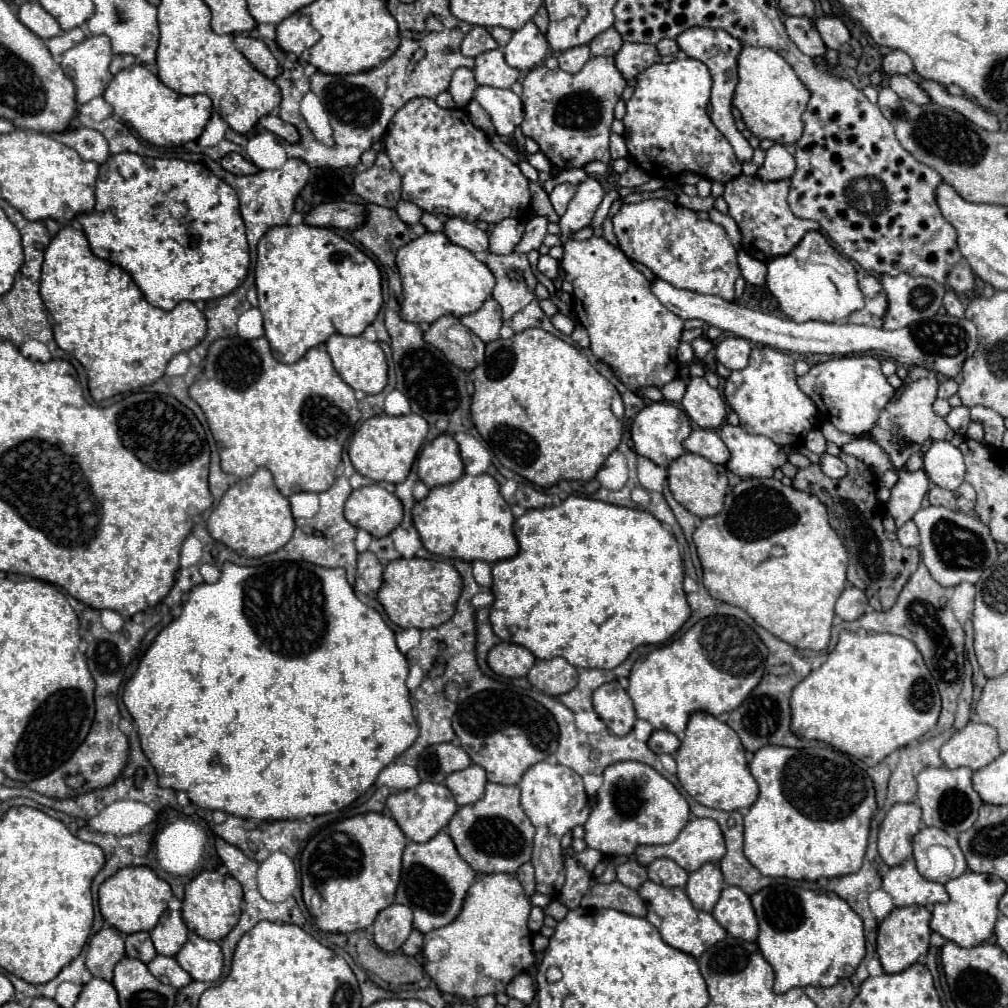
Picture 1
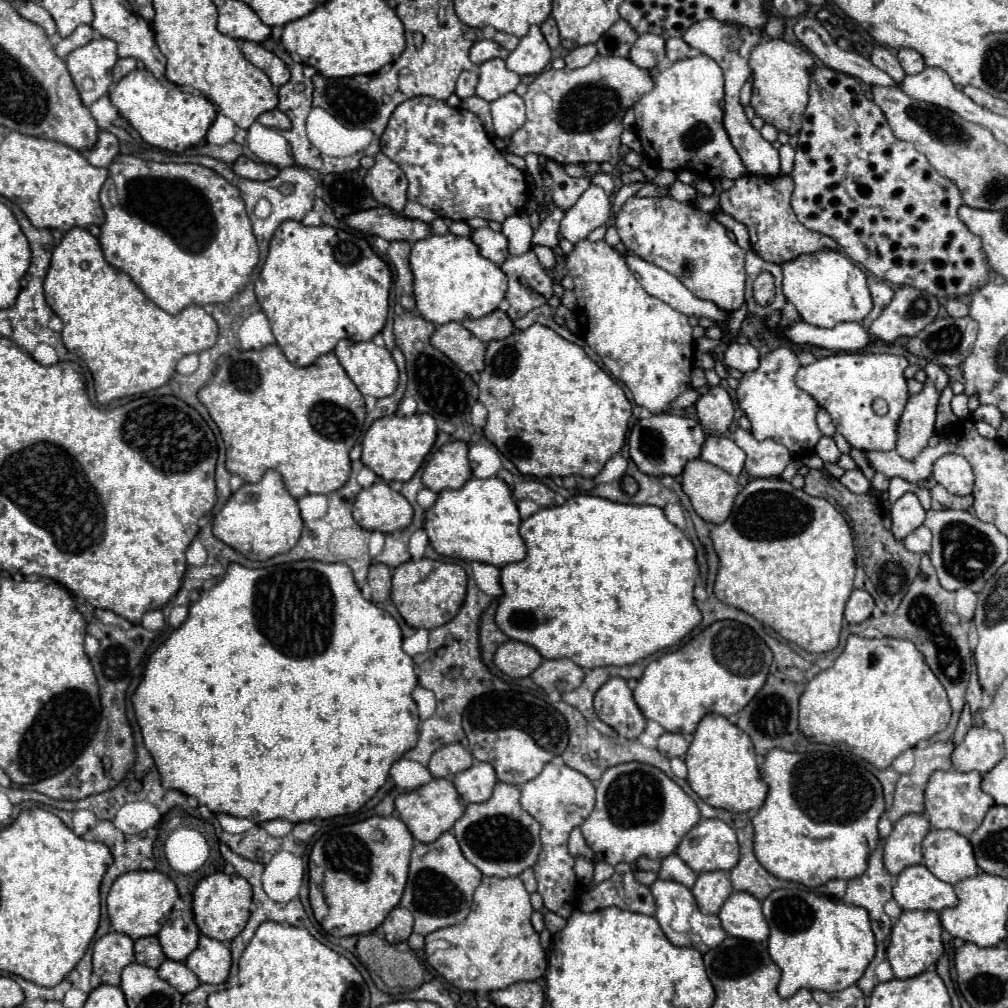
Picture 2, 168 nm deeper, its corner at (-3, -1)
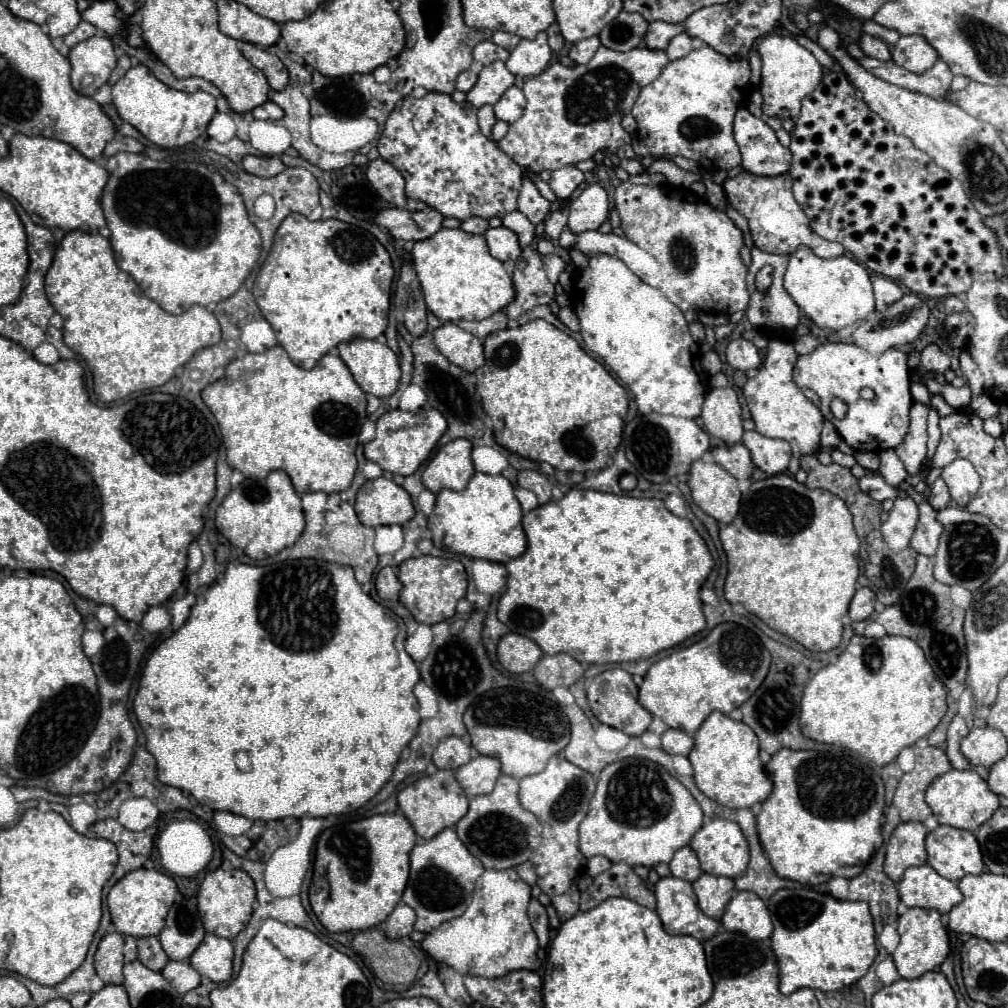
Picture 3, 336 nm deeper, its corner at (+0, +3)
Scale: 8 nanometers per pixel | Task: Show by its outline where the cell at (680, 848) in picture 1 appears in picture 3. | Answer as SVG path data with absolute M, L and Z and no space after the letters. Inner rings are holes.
M715 817L715 819L703 823L701 829L689 841L689 847L695 851L695 855L701 863L701 869L705 873L711 873L711 875L725 875L725 877L735 879L745 871L745 867L749 863L747 839L743 837L739 825L735 821L729 821L729 819Z

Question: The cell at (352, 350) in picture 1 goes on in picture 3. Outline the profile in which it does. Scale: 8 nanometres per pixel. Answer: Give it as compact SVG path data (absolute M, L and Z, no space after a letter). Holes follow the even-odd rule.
M353 339L339 343L337 351L365 393L379 399L395 393L401 369L397 355L387 345L375 339Z

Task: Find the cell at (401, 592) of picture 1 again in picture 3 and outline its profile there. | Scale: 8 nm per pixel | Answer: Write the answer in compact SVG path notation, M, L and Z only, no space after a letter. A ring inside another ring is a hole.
M421 555L407 559L399 565L399 579L403 583L399 601L409 609L417 623L435 625L455 615L457 601L467 591L467 573L461 561L455 559L441 559L433 555Z

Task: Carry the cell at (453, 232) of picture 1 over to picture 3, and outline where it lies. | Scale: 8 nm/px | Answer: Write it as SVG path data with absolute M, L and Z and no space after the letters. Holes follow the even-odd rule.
M497 227L497 229L487 229L485 231L485 241L489 245L489 251L495 259L499 261L515 261L521 253L517 235L505 227Z

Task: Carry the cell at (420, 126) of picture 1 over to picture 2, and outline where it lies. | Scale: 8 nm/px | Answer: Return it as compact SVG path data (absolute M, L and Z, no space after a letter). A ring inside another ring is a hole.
M412 97L400 103L392 113L386 131L382 133L380 147L382 153L404 171L410 183L408 199L432 209L444 219L468 221L472 217L482 217L486 221L502 223L506 217L522 213L530 197L524 173L514 165L510 165L504 159L504 155L494 147L480 119L468 109L450 107L446 101L432 97Z

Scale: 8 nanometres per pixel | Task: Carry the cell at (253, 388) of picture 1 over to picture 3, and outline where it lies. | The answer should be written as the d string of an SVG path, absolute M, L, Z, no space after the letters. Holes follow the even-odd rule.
M275 345L271 347L269 351L263 351L263 353L245 353L241 359L233 359L227 367L225 367L225 377L207 385L207 397L205 397L205 389L201 393L205 405L213 411L217 423L219 423L219 429L221 429L221 435L223 435L223 445L227 445L227 463L231 469L237 469L241 471L245 477L249 479L265 479L265 475L269 471L275 471L275 469L281 469L289 475L295 491L299 495L307 493L307 491L325 491L325 493L335 493L335 491L345 491L351 481L353 481L353 473L357 469L357 459L355 459L355 447L357 447L357 435L359 435L359 429L361 425L365 423L367 419L367 413L365 413L365 407L367 407L367 401L365 401L365 393L361 391L361 387L355 383L351 371L347 369L347 365L341 361L341 357L337 353L327 353L321 357L321 361L313 367L313 369L303 369L303 367L297 367L295 363L291 363L291 359L287 357L285 349Z

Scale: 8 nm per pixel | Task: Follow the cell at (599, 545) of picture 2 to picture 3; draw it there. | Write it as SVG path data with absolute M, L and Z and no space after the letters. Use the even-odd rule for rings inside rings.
M571 489L563 499L523 515L527 551L507 563L507 591L497 609L509 631L533 639L545 655L567 653L579 663L623 663L653 657L705 629L699 587L713 569L705 541L689 519L669 513L661 499L635 499Z

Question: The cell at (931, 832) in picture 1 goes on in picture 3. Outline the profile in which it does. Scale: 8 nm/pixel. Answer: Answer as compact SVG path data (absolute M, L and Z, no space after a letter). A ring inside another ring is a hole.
M939 825L935 831L927 833L925 849L927 865L945 879L959 881L969 873L979 875L983 871L979 843L969 831Z

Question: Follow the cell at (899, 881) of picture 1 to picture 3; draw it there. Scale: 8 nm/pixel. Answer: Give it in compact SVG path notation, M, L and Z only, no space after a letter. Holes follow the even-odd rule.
M929 865L909 867L897 883L897 889L907 907L937 909L939 913L949 913L963 899L957 883L941 877Z

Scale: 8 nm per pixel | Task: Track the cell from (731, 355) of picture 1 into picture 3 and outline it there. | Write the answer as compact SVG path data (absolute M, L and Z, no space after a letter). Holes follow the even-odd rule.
M745 339L729 341L729 345L725 349L725 359L733 369L741 369L741 371L761 365L761 357L759 357L757 347Z

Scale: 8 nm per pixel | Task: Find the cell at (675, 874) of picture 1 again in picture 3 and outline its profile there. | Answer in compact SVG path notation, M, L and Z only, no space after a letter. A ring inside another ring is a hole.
M681 847L671 863L669 863L669 869L671 869L671 875L673 877L679 877L679 879L685 879L685 881L695 881L703 871L699 867L699 861L697 861L697 855L689 849L689 847Z

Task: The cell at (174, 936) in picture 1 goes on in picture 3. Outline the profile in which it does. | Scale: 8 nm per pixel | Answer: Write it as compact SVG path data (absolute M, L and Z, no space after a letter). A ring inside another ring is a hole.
M187 899L171 907L165 919L165 927L159 933L159 941L165 953L169 955L169 959L185 961L199 947L199 943L203 941L203 935L205 935L205 929L197 913L195 899Z

